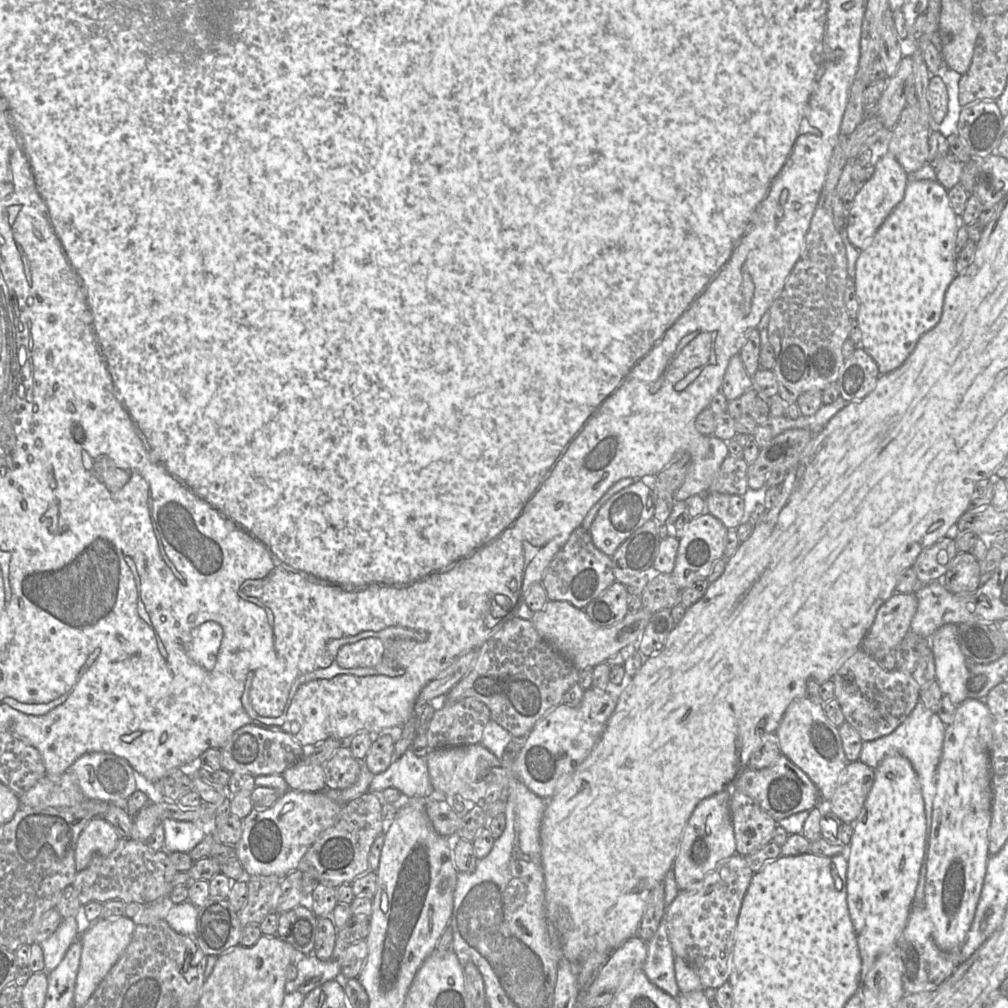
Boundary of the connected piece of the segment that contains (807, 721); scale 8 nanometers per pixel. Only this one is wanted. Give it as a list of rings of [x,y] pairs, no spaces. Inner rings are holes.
[[[807,697],[794,699],[787,707],[775,733],[780,741],[782,754],[805,772],[825,798],[830,800],[848,760],[839,727],[829,721],[823,704],[814,703]]]

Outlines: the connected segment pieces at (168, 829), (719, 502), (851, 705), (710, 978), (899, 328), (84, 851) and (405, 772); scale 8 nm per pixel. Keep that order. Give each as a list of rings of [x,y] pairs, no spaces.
[[[166,819],[160,823],[164,827],[164,849],[168,853],[189,853],[205,837],[203,830],[191,821]]]
[[[708,491],[704,494],[707,513],[720,520],[727,529],[737,529],[744,514],[744,499],[740,495]]]
[[[862,648],[843,663],[832,681],[835,699],[841,706],[846,722],[859,733],[863,742],[892,733],[920,700],[920,688],[911,674],[898,669],[883,669]]]
[[[734,854],[721,861],[706,877],[690,889],[679,891],[677,897],[667,907],[666,920],[669,940],[675,956],[681,957],[698,975],[705,990],[716,990],[729,980],[731,960],[735,944],[735,932],[743,898],[754,872],[750,869],[746,856]]]
[[[937,180],[908,181],[902,201],[895,207],[884,223],[880,226],[873,239],[869,241],[866,249],[861,250],[856,261],[855,287],[858,298],[858,312],[856,320],[861,330],[861,346],[876,362],[880,374],[886,374],[899,368],[915,349],[919,339],[932,330],[940,321],[944,306],[945,294],[958,275],[956,273],[955,240],[957,230],[960,226],[959,216],[957,216],[950,204],[948,190],[946,190]]]
[[[103,817],[90,820],[77,840],[75,849],[77,872],[84,870],[93,857],[112,853],[119,839],[120,836],[114,826]]]
[[[409,748],[383,772],[374,775],[368,792],[398,789],[403,798],[432,799],[436,797],[430,782],[426,758],[418,757]]]

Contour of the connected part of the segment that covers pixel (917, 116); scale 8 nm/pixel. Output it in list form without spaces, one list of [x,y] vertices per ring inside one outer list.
[[[906,105],[891,130],[888,151],[895,156],[907,174],[919,170],[927,163],[929,135],[927,114],[921,111],[919,105]]]

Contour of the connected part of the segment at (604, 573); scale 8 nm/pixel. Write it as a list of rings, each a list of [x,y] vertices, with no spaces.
[[[580,525],[551,560],[542,584],[550,601],[567,601],[577,608],[584,609],[615,581],[611,557],[595,547],[589,530]]]

